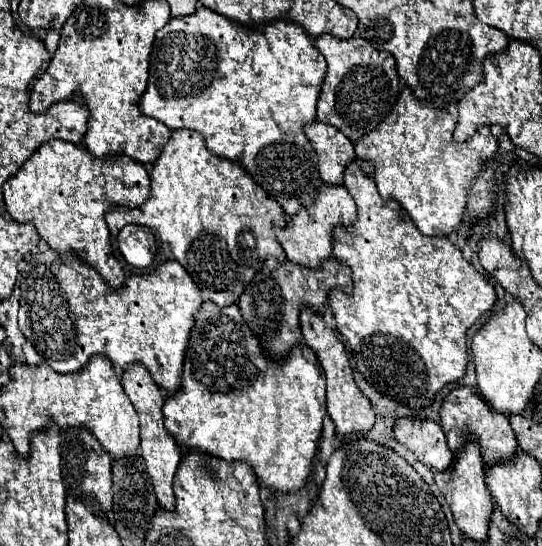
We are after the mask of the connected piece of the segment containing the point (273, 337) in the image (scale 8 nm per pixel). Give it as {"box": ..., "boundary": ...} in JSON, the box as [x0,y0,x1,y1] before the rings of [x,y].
{"box":[238,258,352,362],"boundary":[[[268,258],[254,276],[254,282],[246,286],[242,298],[238,298],[238,308],[260,342],[264,356],[272,362],[284,362],[290,350],[302,340],[300,332],[300,314],[308,306],[316,314],[324,316],[324,304],[334,288],[342,288],[346,294],[352,294],[352,278],[348,266],[342,266],[338,260],[330,258],[322,270],[302,270],[292,262],[278,262]]]}

